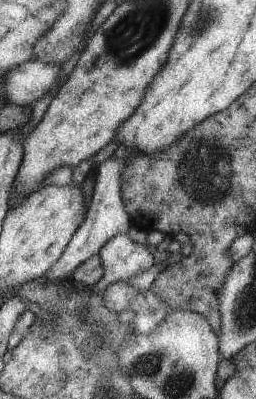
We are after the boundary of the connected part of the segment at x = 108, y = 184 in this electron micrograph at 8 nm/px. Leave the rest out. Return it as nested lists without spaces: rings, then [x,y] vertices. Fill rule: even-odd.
[[[120,151],[117,155],[109,158],[99,165],[95,170],[95,183],[93,196],[89,207],[87,207],[86,216],[83,223],[77,228],[73,237],[69,240],[63,255],[53,264],[53,267],[44,274],[43,279],[48,282],[63,282],[71,277],[72,273],[89,258],[97,255],[100,249],[117,234],[125,234],[133,225],[130,215],[124,207],[122,200],[120,175],[126,162],[125,156],[129,151]]]

